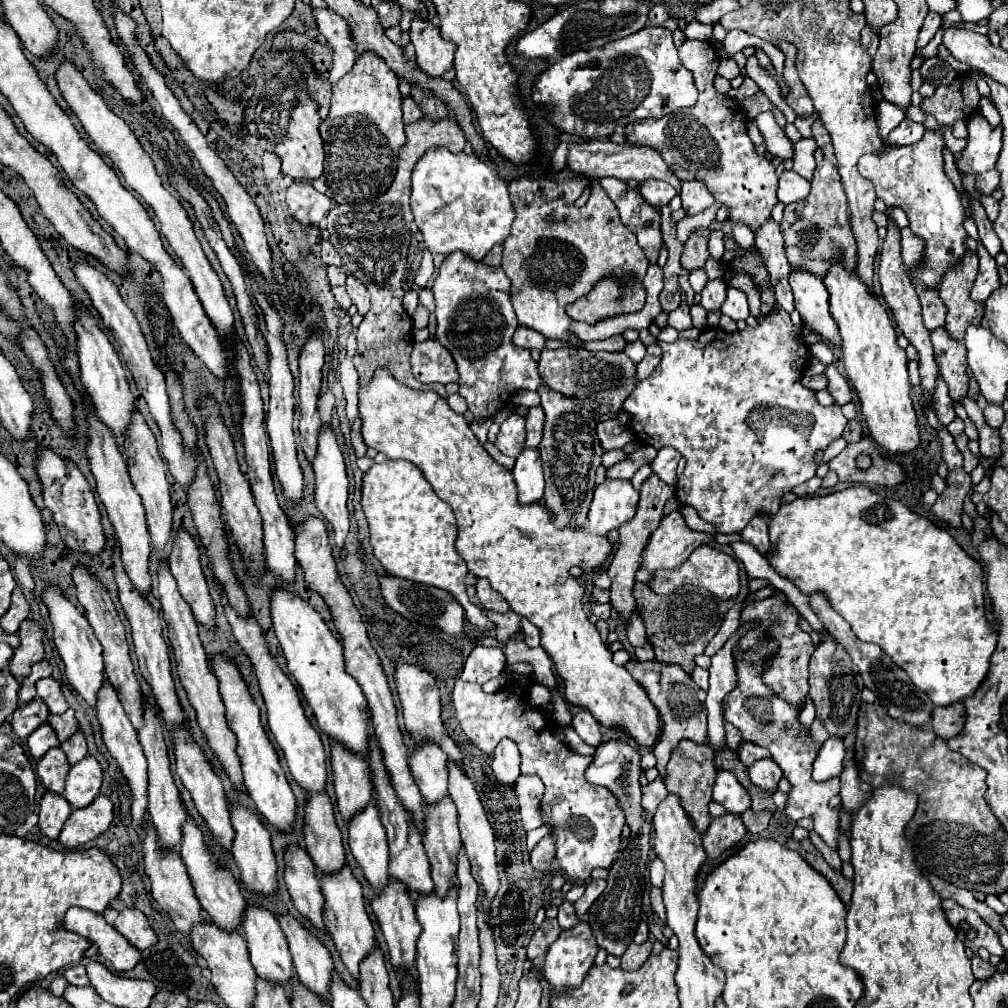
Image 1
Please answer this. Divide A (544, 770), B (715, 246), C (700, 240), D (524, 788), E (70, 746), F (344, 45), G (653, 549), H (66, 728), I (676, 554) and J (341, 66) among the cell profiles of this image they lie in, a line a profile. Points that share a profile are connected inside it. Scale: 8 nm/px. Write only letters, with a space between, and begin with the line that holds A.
A
B
C
D
E
F J
G I
H

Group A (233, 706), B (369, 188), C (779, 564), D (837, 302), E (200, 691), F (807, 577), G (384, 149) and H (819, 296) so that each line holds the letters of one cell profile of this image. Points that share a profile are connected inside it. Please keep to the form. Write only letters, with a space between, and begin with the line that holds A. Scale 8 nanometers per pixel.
A
B G
C F
D
E
H

